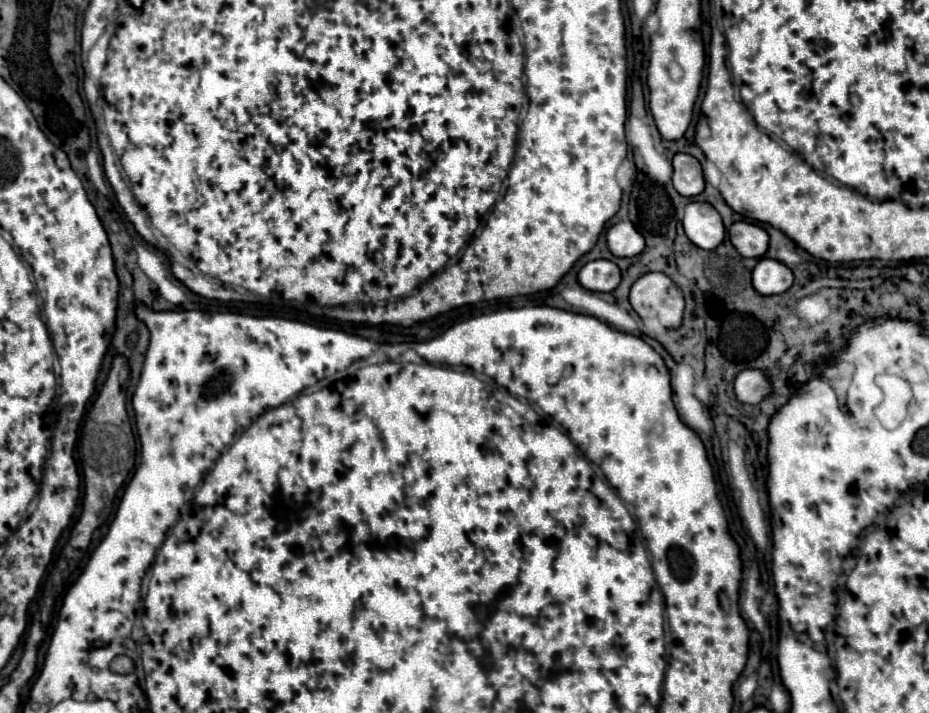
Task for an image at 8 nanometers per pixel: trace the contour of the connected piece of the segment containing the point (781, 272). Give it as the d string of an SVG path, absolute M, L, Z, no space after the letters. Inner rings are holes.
M761 258L753 268L753 288L759 294L783 294L793 284L793 272L779 260Z

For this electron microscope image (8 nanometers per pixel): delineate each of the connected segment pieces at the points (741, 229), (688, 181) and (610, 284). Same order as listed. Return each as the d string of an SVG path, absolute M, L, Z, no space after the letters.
M735 222L729 228L729 240L745 258L761 258L769 248L769 234L749 222Z
M675 154L673 158L673 186L681 196L693 198L699 196L705 190L705 180L703 180L703 170L697 158L691 154Z
M593 260L579 270L579 284L593 292L613 292L619 282L621 270L609 260Z

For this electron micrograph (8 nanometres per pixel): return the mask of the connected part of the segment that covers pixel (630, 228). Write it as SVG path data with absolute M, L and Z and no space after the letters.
M625 220L625 222L613 224L607 230L607 246L615 256L631 258L643 252L645 238L641 236L641 232L635 228L633 222Z

